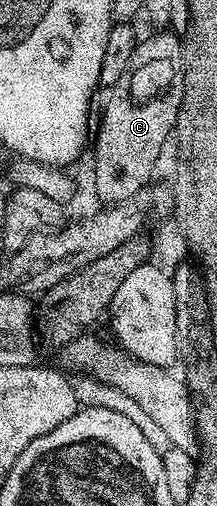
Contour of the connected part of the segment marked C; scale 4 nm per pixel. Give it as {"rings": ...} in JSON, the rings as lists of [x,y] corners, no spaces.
{"rings":[[[167,33],[141,37],[125,72],[107,91],[100,131],[94,134],[96,194],[101,203],[137,197],[143,191],[140,189],[153,181],[148,174],[153,158],[165,153],[164,145],[173,137],[184,95],[184,48],[179,33]]]}

